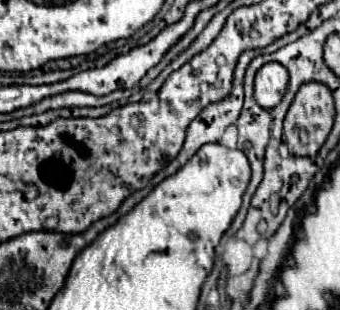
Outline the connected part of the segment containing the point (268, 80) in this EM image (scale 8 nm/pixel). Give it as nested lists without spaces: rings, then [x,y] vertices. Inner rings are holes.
[[[265,63],[255,75],[255,101],[263,109],[273,109],[285,95],[289,73],[281,63]]]

